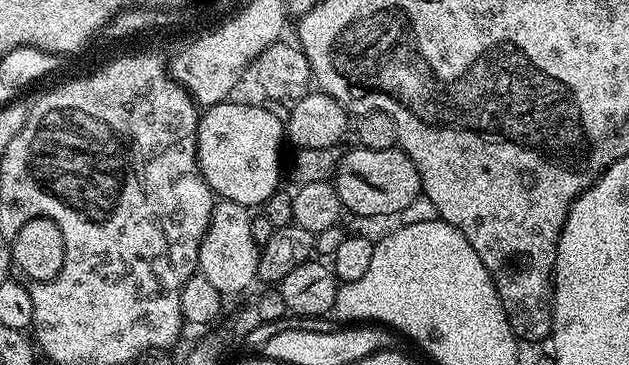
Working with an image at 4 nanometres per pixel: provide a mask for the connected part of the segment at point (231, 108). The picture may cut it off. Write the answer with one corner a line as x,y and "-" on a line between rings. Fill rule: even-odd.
216,103
201,114
200,127
196,131
196,149
200,153
200,171
210,185
213,196
232,199
249,209
259,208
281,186
280,183
280,139
285,138
286,127
272,111
255,107
252,103

